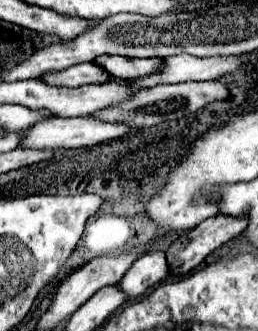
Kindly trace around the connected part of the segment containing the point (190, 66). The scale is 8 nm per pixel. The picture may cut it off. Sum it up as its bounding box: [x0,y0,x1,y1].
[126,55,240,87]

